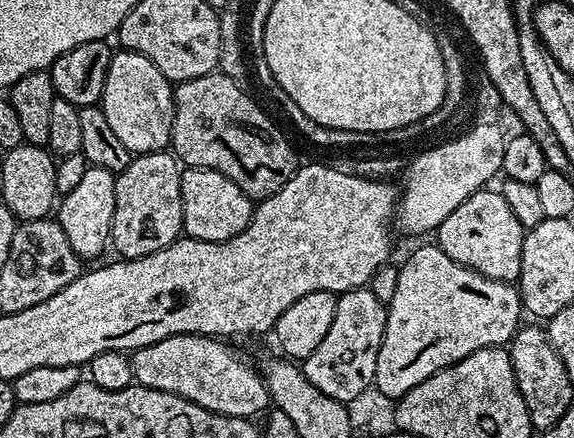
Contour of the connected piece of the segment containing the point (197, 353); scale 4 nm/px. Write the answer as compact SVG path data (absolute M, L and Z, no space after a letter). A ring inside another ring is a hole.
M172 335L163 341L155 341L155 345L140 347L132 352L133 378L142 387L178 395L211 413L230 415L240 419L257 417L253 416L257 414L260 416L271 403L262 372L258 368L256 371L243 356L236 355L225 343L228 342L207 335Z

